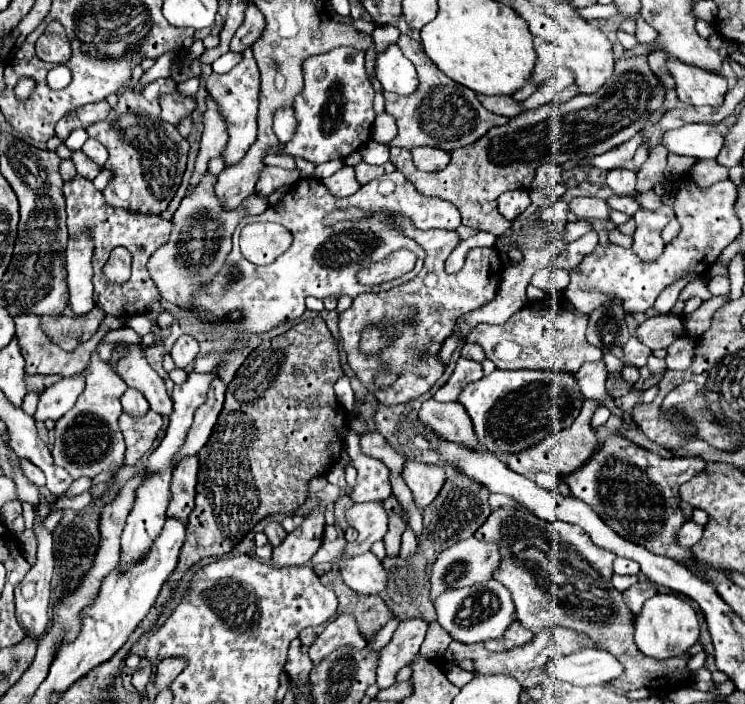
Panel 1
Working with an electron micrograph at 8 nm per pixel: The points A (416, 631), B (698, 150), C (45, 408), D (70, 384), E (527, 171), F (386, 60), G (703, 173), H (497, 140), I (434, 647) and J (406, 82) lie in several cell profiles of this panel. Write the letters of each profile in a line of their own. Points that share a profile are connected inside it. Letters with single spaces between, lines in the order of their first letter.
A
B
C D
E H
F J
G
I

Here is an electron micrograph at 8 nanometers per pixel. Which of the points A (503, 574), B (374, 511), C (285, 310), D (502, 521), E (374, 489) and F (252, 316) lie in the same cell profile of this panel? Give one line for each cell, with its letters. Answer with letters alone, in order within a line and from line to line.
A D
B
C F
E

